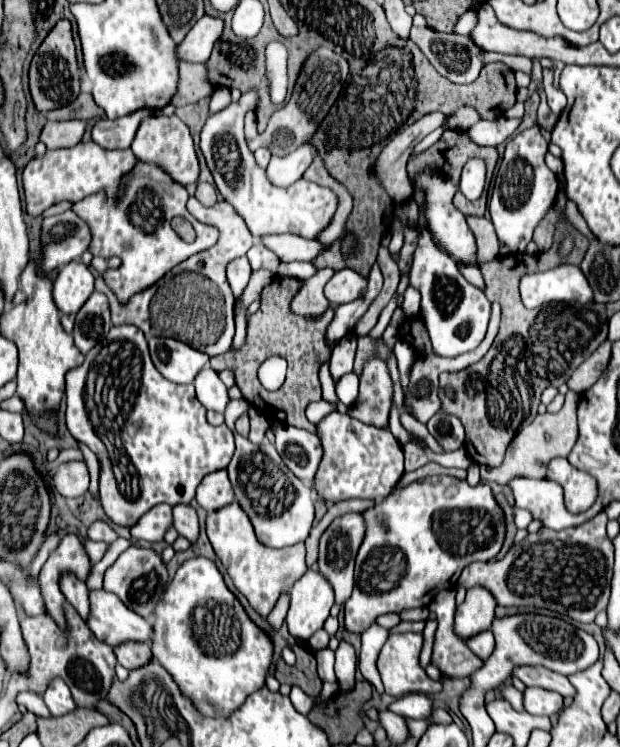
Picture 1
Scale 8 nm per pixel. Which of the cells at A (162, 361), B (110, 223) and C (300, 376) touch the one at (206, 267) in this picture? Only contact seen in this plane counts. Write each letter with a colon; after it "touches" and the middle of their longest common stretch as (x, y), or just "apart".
A: touches (182, 342)
B: touches (175, 266)
C: touches (219, 354)

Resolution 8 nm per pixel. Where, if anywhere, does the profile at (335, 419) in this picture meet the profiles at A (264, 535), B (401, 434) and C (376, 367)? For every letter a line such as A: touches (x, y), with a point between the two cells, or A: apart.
A: touches (313, 492)
B: touches (394, 436)
C: touches (366, 423)

